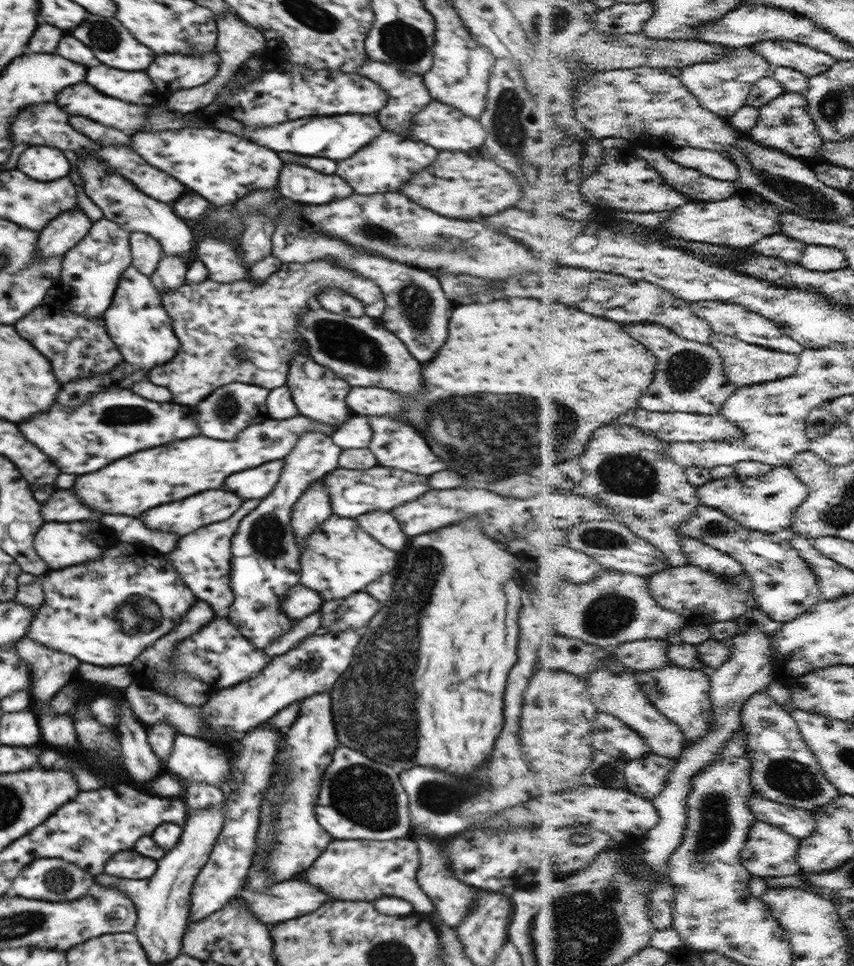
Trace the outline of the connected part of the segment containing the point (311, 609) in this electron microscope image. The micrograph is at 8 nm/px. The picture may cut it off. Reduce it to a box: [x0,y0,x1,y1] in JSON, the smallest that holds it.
[281,583,324,621]

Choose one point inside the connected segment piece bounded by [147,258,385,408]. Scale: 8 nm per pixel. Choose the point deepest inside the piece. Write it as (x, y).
(245, 331)

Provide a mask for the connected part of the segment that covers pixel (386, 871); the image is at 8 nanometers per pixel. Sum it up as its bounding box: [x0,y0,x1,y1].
[295,838,434,914]

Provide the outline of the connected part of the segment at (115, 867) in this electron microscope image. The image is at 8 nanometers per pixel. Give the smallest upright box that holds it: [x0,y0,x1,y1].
[106,852,157,880]

